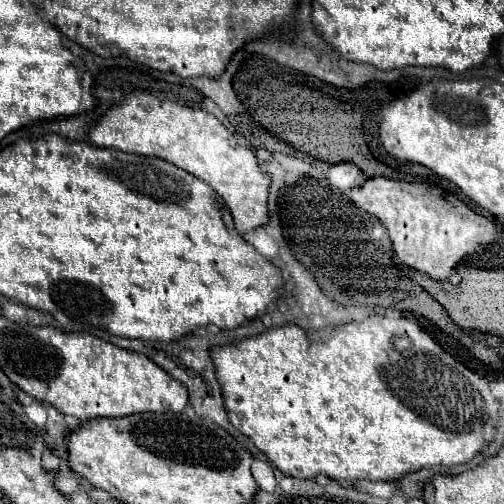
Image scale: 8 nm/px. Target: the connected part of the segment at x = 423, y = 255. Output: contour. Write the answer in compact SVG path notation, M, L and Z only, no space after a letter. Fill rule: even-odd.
M371 178L361 188L351 190L351 200L363 208L365 212L379 218L379 222L389 230L395 254L399 262L419 272L429 274L435 280L449 280L457 284L461 280L459 264L467 258L475 258L479 254L489 252L489 248L497 242L497 228L491 220L475 214L465 202L457 196L441 190L439 186L431 184L411 184L411 182L397 182L389 178Z

